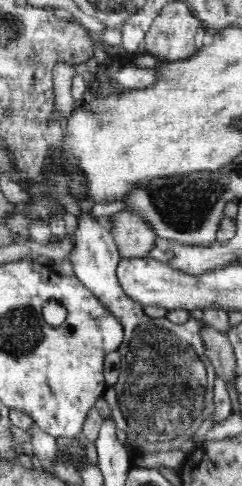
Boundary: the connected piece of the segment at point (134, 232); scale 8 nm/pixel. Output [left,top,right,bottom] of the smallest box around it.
[111,211,157,257]

